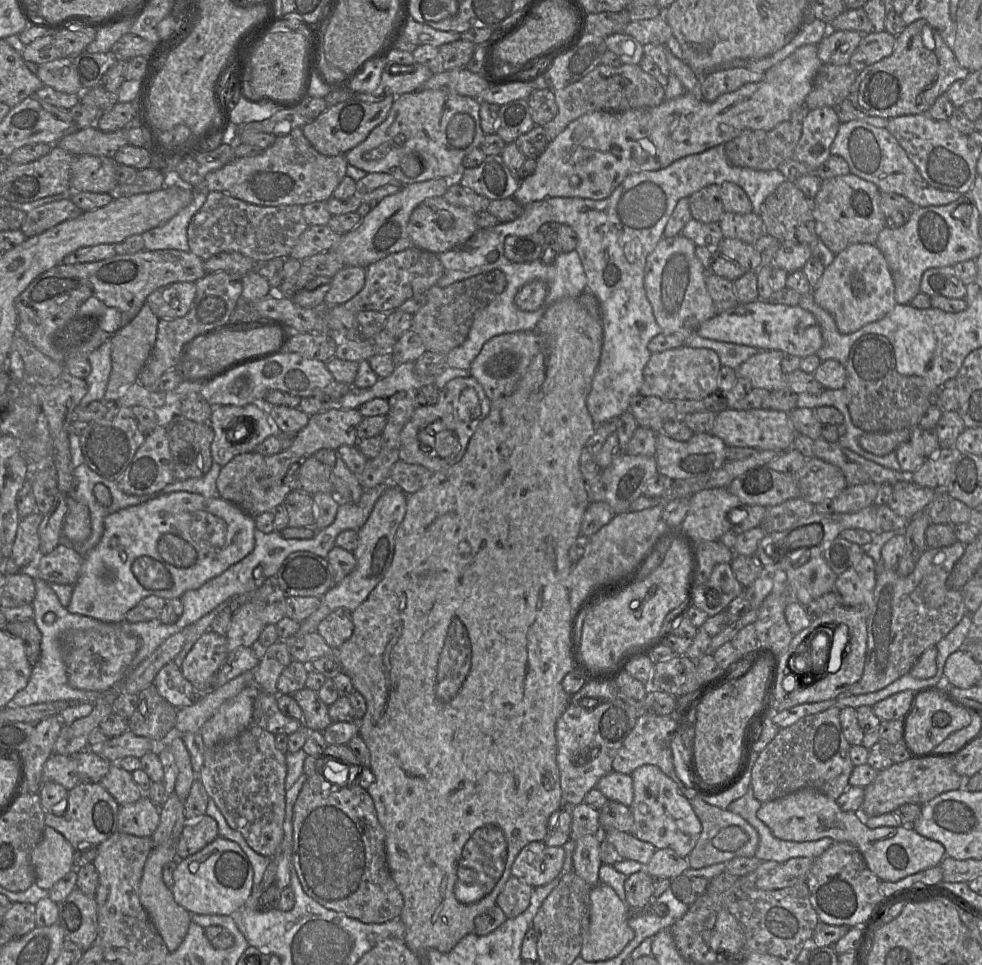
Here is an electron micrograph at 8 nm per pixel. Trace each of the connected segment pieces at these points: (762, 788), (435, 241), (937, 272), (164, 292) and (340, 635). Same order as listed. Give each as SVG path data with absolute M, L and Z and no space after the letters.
M834 706L780 729L751 768L751 787L757 800L773 801L802 788L812 788L836 800L847 790L855 765L850 758L851 745L841 728L840 710Z
M443 196L428 198L412 211L408 234L414 246L440 254L465 244L475 235L478 227L474 214L468 209L450 204Z
M952 266L927 269L921 278L920 292L928 295L941 295L947 298L963 298L966 286L957 277Z
M176 282L153 291L146 302L159 319L176 319L188 313L195 295L194 282Z
M338 608L320 622L317 633L331 648L337 650L351 637L353 628L351 611Z

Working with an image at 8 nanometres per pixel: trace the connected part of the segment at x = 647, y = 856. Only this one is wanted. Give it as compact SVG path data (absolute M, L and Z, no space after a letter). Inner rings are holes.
M606 829L601 832L602 841L612 843L625 860L635 860L647 865L657 848L650 842L638 839L632 833L617 829Z

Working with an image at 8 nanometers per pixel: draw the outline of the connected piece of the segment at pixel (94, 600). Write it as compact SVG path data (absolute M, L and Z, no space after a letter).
M172 492L121 509L105 518L100 541L83 556L81 573L66 608L70 613L106 623L123 622L127 612L145 597L180 598L186 591L201 587L242 560L255 547L255 529L255 519L235 504L190 492Z

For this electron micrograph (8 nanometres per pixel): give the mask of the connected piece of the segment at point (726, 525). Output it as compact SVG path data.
M711 488L697 492L690 497L689 510L681 524L682 533L697 545L702 541L719 541L725 532L731 530L731 511L742 508L744 505L727 488Z

